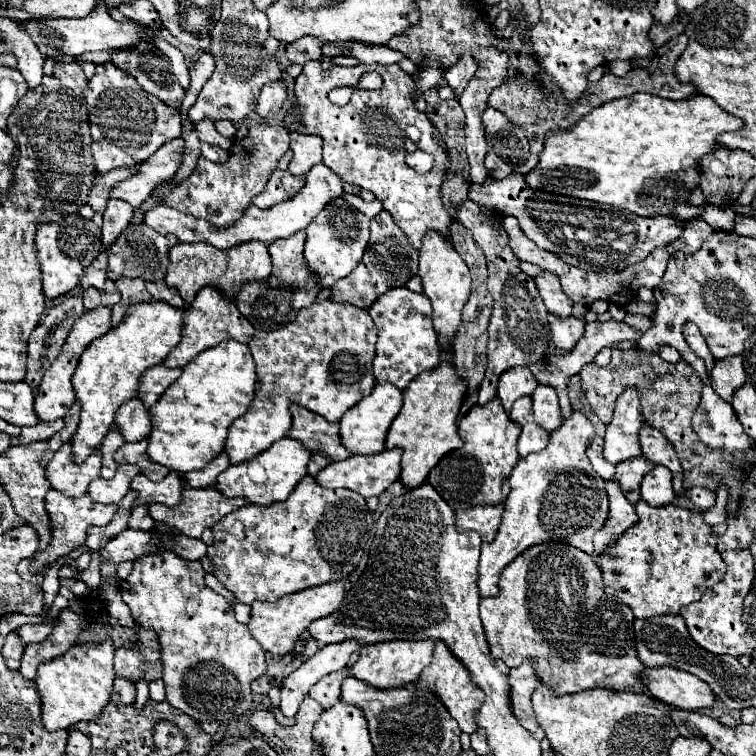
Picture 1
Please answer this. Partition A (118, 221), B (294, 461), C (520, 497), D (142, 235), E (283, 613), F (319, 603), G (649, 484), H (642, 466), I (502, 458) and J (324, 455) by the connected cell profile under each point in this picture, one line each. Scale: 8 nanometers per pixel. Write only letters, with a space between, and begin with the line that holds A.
A
B
C
D
E F
G
H
I
J

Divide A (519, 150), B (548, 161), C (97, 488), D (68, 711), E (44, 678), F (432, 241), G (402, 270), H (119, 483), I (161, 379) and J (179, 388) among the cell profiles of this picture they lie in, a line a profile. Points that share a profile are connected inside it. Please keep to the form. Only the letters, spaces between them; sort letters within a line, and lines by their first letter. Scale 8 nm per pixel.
A
B
C H
D E
F
G
I
J

